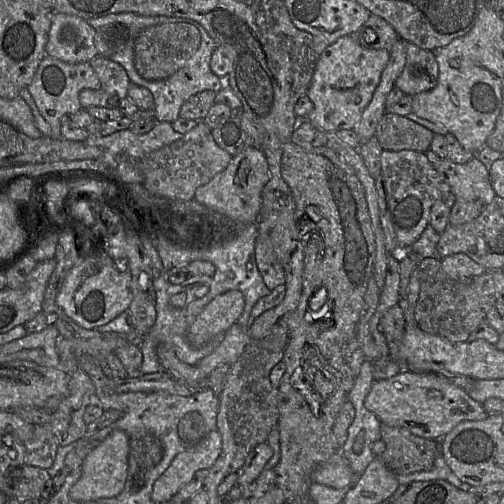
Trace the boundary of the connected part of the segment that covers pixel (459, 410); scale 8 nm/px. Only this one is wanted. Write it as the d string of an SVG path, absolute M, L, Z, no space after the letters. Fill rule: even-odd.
M403 369L399 374L374 381L364 400L365 408L378 417L381 423L405 428L412 434L430 440L442 440L455 426L464 421L481 421L488 417L483 406L472 399L463 389L435 373L413 373Z

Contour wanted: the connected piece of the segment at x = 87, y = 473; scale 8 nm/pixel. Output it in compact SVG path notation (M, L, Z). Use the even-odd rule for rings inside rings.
M114 429L82 461L82 475L71 488L70 498L76 502L88 502L119 495L123 491L128 477L129 444L128 435L122 430Z

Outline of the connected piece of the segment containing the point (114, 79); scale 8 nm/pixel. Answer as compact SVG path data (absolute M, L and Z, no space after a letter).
M96 56L90 62L99 82L99 89L83 89L79 93L81 107L116 108L120 100L128 97L129 77L118 63L103 56Z

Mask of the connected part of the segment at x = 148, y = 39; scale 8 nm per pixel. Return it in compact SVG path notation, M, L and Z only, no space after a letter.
M165 23L147 27L138 34L134 41L135 69L145 80L166 79L188 62L198 49L200 40L199 30L188 23Z

